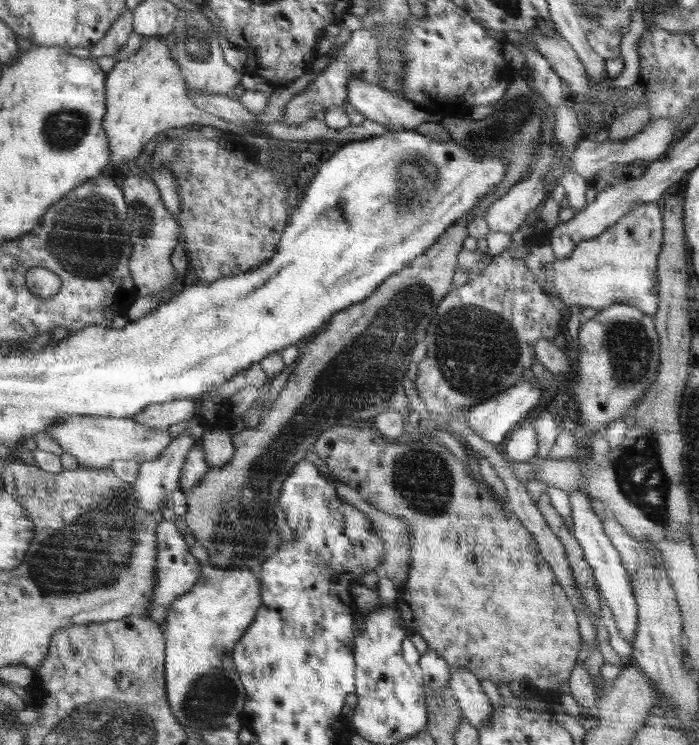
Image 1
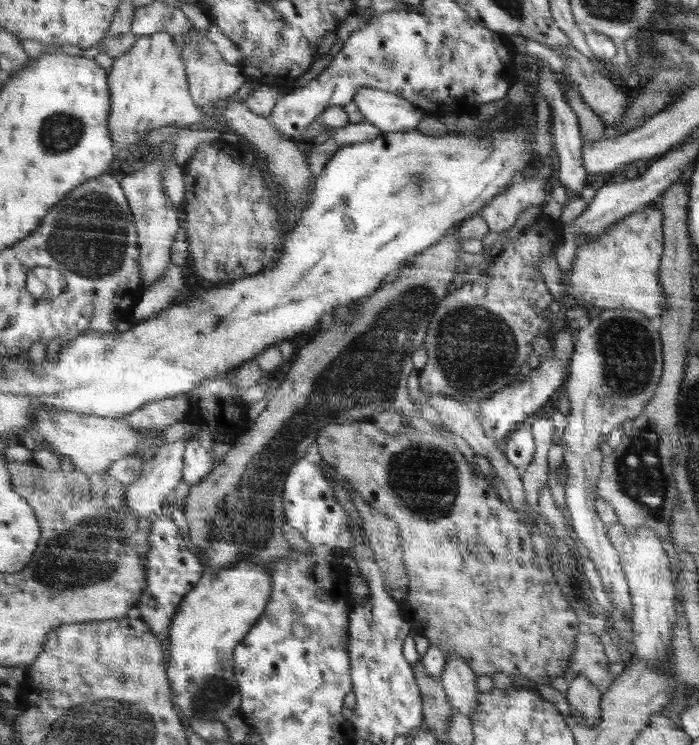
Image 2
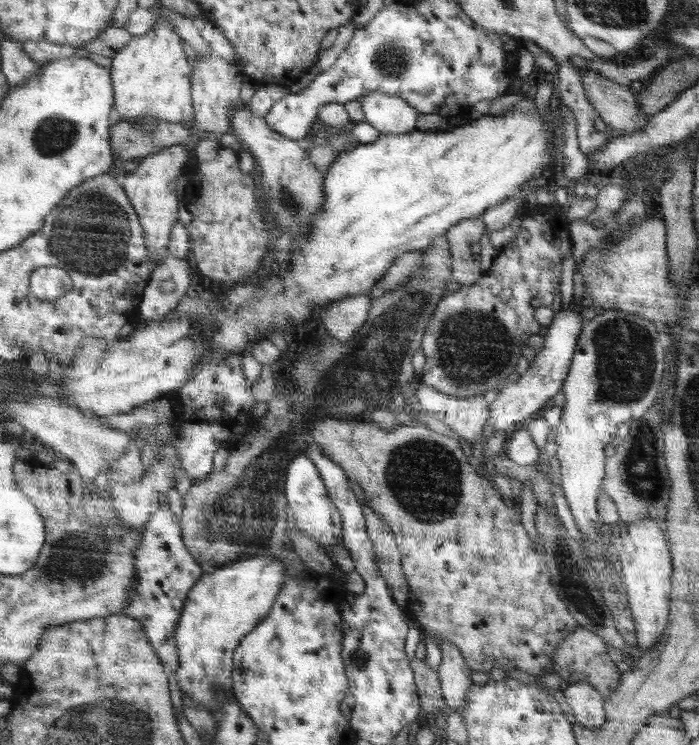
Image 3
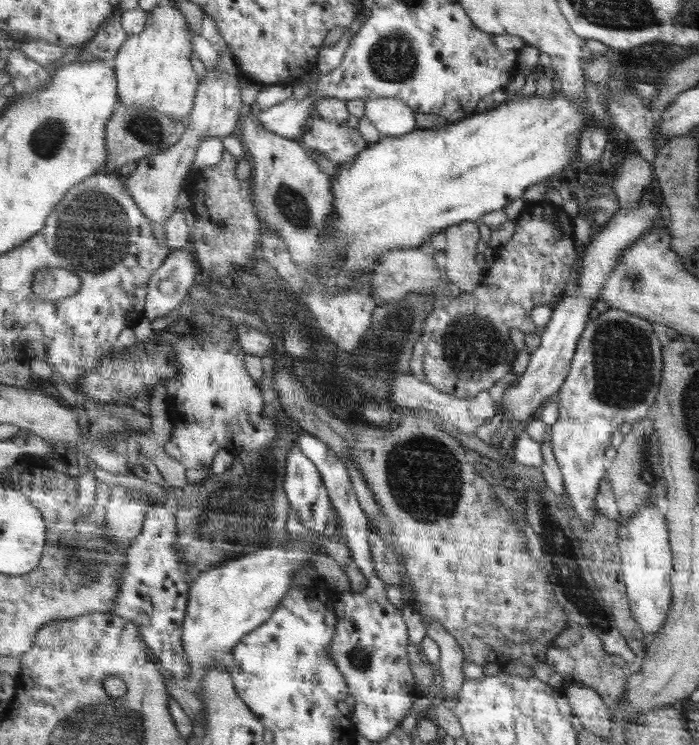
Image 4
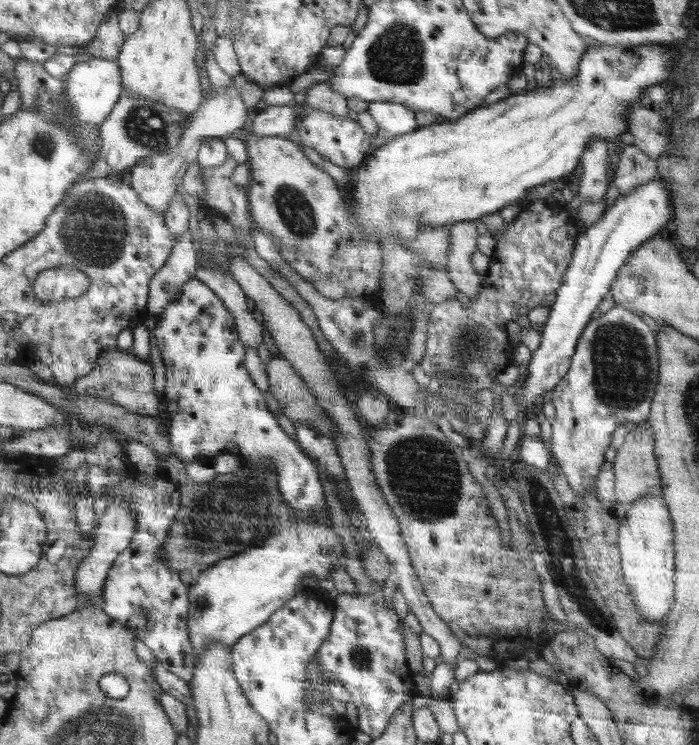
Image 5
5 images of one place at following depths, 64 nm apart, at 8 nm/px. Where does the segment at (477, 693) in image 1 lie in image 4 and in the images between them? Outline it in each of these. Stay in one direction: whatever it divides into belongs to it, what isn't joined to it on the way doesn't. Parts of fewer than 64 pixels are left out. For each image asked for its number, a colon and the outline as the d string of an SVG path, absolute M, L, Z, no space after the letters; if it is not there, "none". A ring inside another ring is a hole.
2: M445 656L445 670L439 678L439 684L447 694L447 704L453 706L457 714L465 714L469 718L479 706L475 678L475 672L461 662L459 656Z
3: M435 642L441 648L441 664L435 670L439 676L439 686L447 706L459 710L465 704L465 694L471 686L471 668L465 664L461 652L447 642Z
4: M423 618L423 626L425 626L425 634L439 646L441 656L437 666L441 668L441 676L443 676L443 688L441 688L441 698L449 698L455 700L461 684L465 682L463 674L461 674L461 662L463 658L463 650L459 648L459 644L451 638L451 634L447 630L441 628L439 622L429 622L429 618Z

